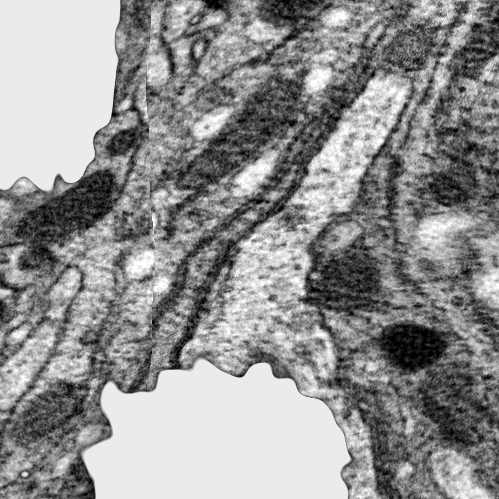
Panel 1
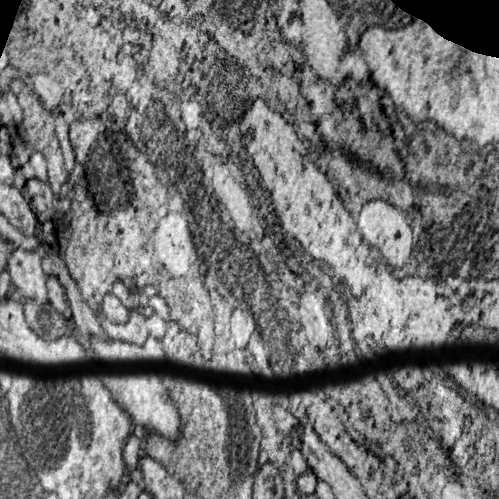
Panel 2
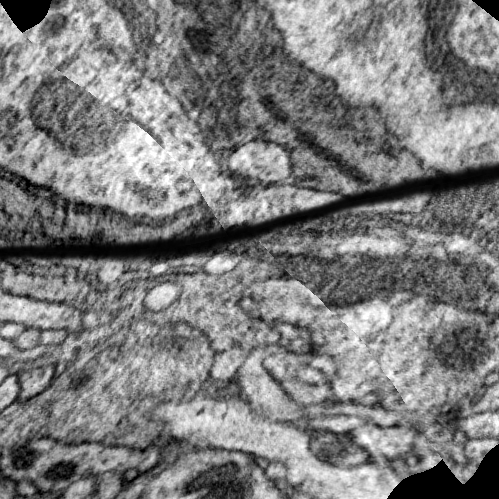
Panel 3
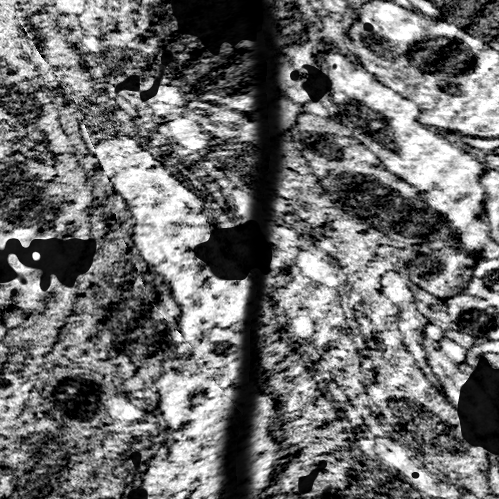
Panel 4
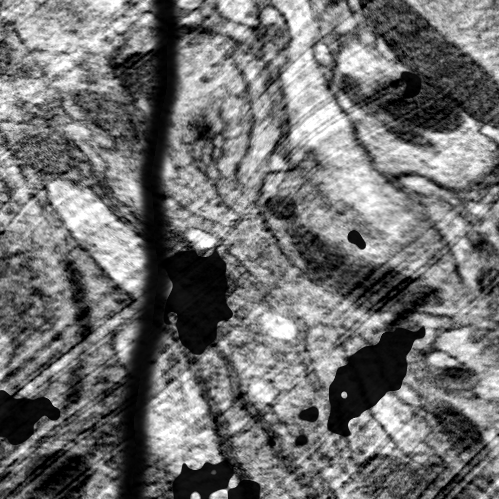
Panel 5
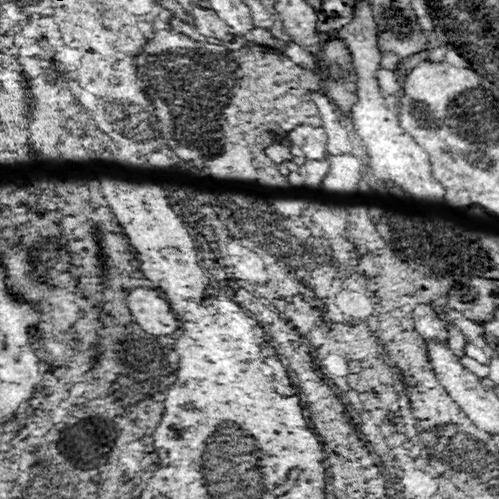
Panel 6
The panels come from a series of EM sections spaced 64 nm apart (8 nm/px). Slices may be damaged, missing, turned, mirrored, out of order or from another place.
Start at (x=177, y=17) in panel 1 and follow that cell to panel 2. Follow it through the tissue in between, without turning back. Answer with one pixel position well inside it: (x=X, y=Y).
(x=115, y=309)

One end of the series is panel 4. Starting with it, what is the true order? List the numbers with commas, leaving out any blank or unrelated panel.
4, 1, 6, 5, 2, 3

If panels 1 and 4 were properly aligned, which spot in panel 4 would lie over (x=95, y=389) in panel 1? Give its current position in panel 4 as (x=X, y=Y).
(x=377, y=400)

